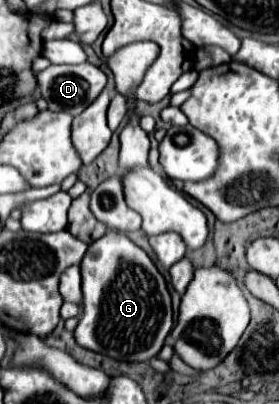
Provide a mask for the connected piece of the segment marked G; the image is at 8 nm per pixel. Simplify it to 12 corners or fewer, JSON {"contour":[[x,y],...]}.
{"contour":[[107,231],[81,261],[81,347],[157,357],[171,295],[151,257]]}

